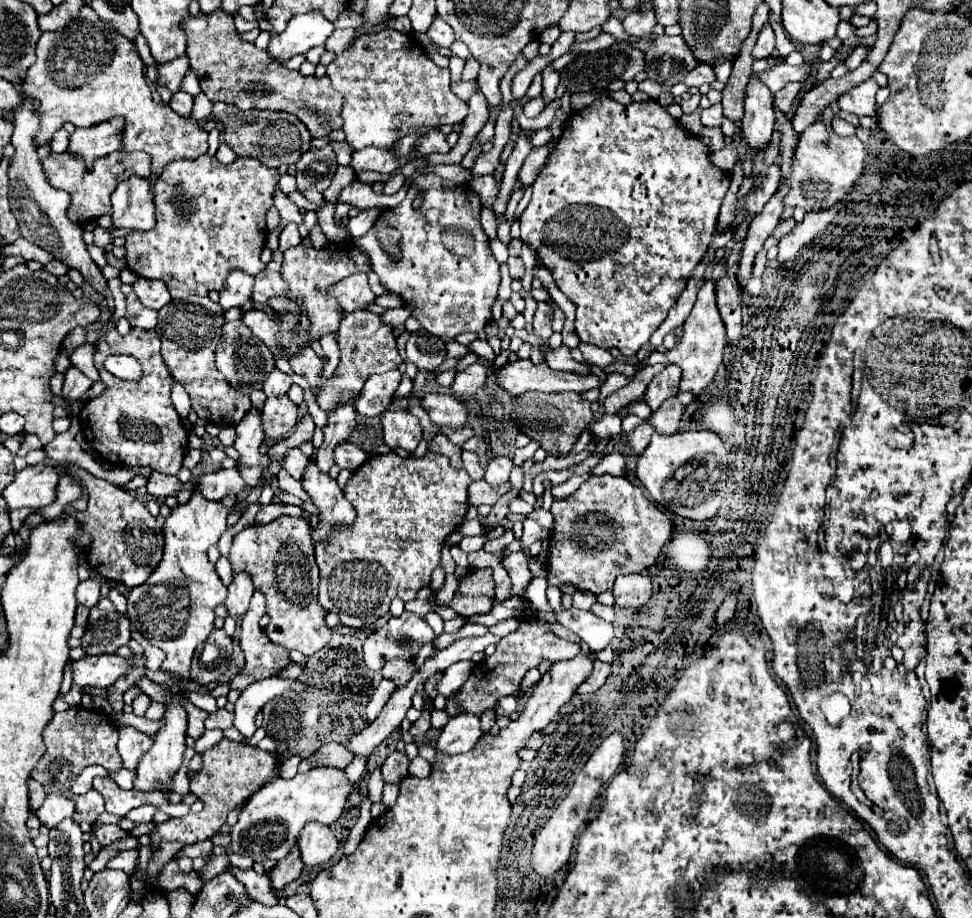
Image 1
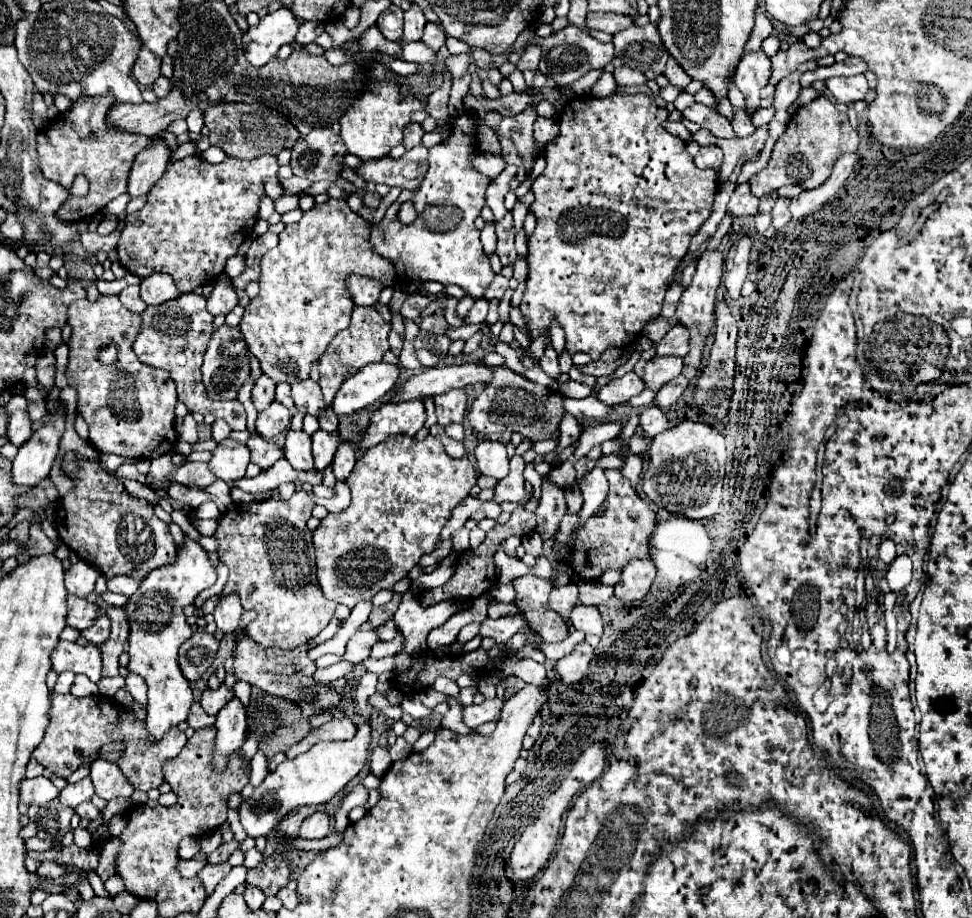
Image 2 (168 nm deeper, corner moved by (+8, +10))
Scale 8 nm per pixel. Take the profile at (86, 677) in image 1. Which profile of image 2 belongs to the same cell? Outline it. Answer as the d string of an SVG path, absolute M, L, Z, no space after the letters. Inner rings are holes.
M60 641L56 651L52 653L52 669L56 673L72 671L72 673L84 673L90 681L100 679L102 671L102 655L96 645L78 645Z

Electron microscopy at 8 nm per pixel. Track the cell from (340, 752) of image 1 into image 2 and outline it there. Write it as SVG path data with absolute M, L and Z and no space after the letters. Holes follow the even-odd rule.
M344 715L344 717L336 717L336 719L332 719L330 723L314 729L314 731L310 733L310 737L306 737L306 741L304 741L302 745L292 747L292 749L290 749L290 755L292 755L292 753L298 755L300 751L306 751L310 745L314 745L314 743L318 743L318 741L348 741L348 739L352 739L354 735L356 735L356 725L352 723L352 719L346 717L346 715Z

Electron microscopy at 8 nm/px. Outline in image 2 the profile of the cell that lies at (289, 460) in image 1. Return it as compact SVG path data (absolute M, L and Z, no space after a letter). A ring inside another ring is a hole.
M250 437L248 447L250 447L250 453L252 453L252 463L260 465L262 469L268 469L276 461L284 459L284 449L278 447L276 443L262 439L262 437Z

